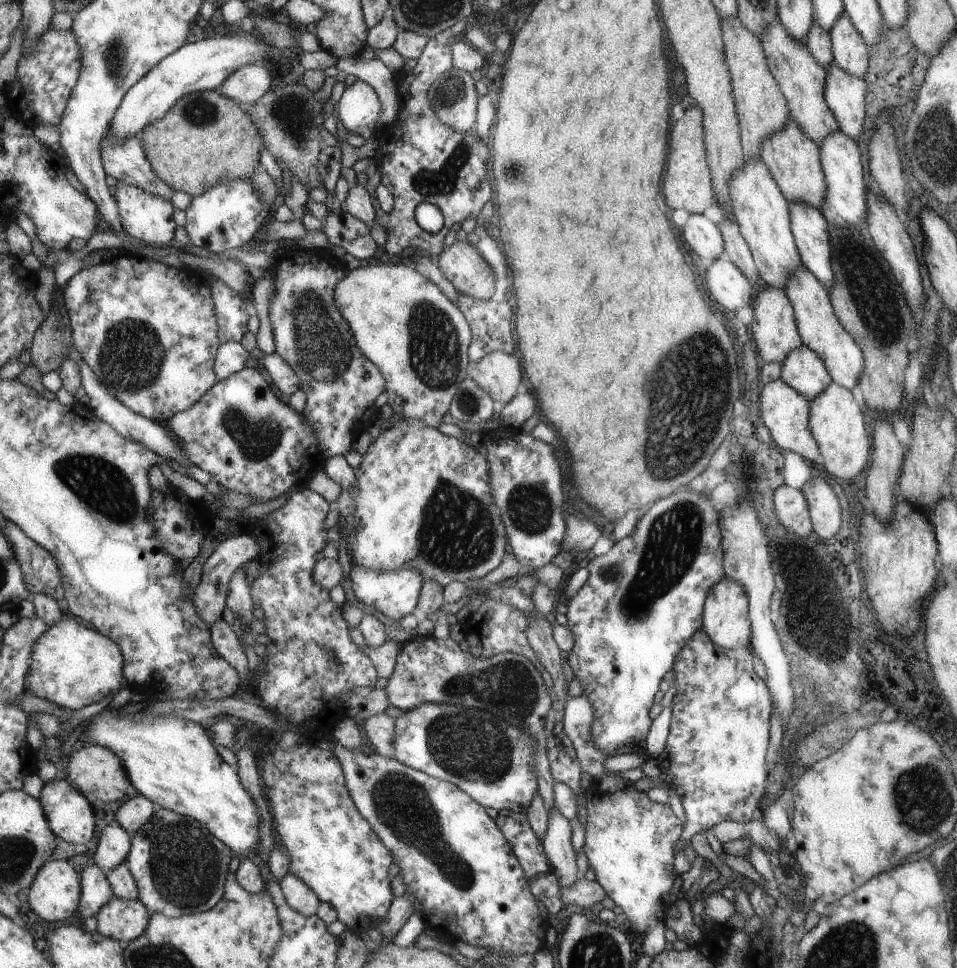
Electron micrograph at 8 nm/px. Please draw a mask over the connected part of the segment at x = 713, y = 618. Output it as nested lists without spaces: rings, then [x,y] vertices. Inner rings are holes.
[[[724,576],[712,586],[705,598],[703,607],[703,632],[715,645],[727,650],[739,647],[749,647],[750,644],[750,615],[749,597],[738,582]]]

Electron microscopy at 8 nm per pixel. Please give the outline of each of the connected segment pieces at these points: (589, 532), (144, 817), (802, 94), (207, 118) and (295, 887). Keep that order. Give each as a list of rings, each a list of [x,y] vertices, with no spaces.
[[[572,512],[566,518],[566,532],[561,540],[561,551],[577,553],[595,546],[601,532],[585,517],[575,517]]]
[[[138,794],[125,800],[125,804],[117,811],[117,822],[129,831],[131,836],[154,818],[158,806],[145,795]]]
[[[777,18],[758,36],[758,40],[766,56],[766,64],[774,79],[781,86],[783,96],[786,97],[790,118],[815,144],[819,145],[825,136],[838,130],[838,121],[835,120],[834,113],[826,105],[825,68],[815,62],[809,49],[801,41],[790,36]]]
[[[218,89],[188,94],[183,96],[161,120],[142,130],[140,136],[152,167],[175,191],[188,192],[195,198],[225,181],[249,179],[257,172],[255,166],[259,158],[259,148],[264,142],[261,142],[257,134],[257,125],[247,116],[247,112],[235,106],[231,99]]]
[[[287,872],[283,878],[280,878],[279,883],[286,903],[292,909],[307,916],[314,914],[320,900],[303,881]]]

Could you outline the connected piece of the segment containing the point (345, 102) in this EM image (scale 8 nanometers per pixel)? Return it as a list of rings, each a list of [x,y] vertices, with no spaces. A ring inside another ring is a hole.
[[[358,79],[344,88],[339,100],[333,106],[335,109],[337,108],[337,116],[347,133],[362,136],[365,141],[371,136],[378,137],[379,100],[373,88],[367,85],[366,82]]]

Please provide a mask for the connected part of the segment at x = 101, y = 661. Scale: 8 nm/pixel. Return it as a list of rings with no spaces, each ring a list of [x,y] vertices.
[[[73,618],[61,619],[53,627],[50,626],[35,646],[34,655],[30,659],[30,667],[26,676],[27,690],[32,691],[34,696],[46,698],[59,707],[70,709],[72,712],[78,711],[87,705],[95,704],[108,694],[115,694],[125,687],[125,685],[121,686],[121,680],[125,677],[126,658],[119,644],[97,629],[93,631],[93,628],[81,626]]]

